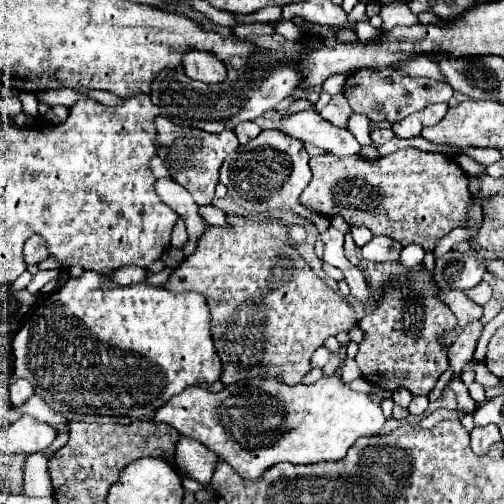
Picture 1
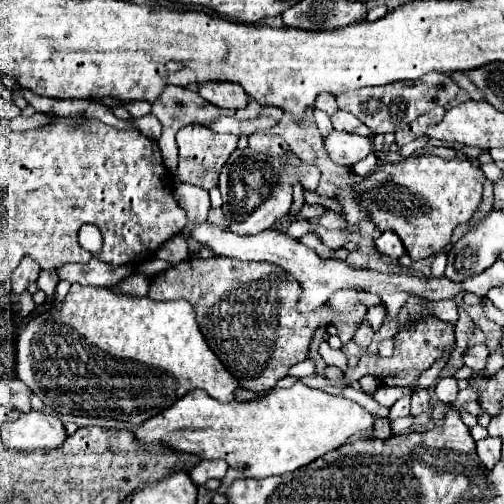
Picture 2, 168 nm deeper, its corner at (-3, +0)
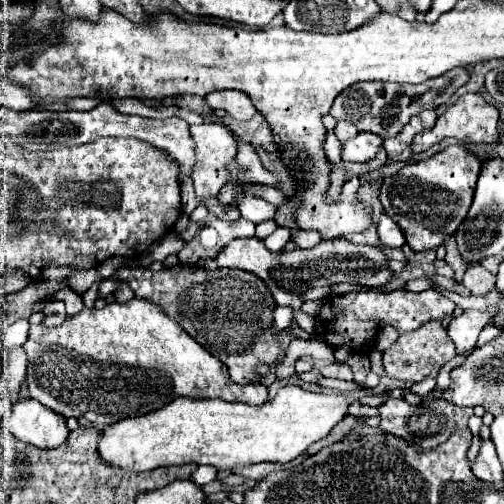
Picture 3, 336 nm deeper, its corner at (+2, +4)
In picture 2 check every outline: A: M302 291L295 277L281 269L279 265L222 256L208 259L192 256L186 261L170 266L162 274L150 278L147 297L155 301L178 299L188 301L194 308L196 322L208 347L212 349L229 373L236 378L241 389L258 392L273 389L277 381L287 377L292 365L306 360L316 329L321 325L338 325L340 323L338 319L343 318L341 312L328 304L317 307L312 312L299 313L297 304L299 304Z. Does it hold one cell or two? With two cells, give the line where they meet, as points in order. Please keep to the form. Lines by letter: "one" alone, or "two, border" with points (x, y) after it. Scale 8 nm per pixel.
A: one

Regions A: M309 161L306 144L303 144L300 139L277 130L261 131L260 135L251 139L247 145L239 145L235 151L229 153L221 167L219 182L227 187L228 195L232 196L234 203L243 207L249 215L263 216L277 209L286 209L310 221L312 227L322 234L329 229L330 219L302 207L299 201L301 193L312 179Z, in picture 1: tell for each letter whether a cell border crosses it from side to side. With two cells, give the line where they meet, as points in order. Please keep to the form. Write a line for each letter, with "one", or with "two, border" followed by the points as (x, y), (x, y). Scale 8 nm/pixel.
A: one

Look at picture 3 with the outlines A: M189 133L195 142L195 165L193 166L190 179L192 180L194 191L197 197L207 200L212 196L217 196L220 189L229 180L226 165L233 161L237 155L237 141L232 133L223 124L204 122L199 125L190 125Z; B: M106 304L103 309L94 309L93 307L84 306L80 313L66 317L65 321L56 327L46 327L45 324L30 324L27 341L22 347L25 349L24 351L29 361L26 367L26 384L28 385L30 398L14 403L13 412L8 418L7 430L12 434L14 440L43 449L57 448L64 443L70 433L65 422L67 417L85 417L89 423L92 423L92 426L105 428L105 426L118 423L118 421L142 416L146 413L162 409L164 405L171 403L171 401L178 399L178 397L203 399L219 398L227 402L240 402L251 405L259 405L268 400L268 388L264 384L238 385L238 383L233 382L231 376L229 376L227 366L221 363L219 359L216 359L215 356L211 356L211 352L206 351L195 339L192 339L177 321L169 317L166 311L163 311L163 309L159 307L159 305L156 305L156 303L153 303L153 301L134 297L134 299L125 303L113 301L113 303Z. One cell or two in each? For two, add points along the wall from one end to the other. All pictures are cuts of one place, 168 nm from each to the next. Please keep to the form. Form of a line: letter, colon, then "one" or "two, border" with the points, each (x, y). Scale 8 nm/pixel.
A: one
B: two, border (30, 398), (48, 407), (65, 418)

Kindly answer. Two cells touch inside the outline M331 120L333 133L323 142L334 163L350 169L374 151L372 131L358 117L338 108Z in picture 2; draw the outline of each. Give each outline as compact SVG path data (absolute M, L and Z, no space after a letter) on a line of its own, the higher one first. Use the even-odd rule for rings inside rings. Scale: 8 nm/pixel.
M338 108L331 120L333 130L355 133L355 135L361 135L363 137L373 136L372 131L367 125L364 125L363 121L360 121L360 119L352 115L352 113L347 113L347 111Z
M333 130L323 138L323 142L330 160L349 169L374 151L371 136L363 137L355 133Z

